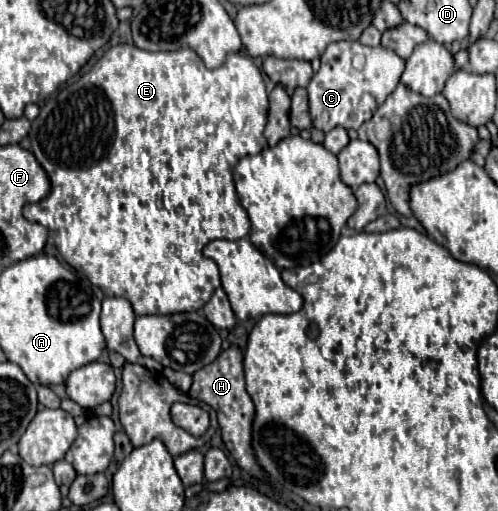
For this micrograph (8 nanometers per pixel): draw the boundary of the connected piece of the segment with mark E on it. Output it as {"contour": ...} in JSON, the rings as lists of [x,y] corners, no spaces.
{"contour":[[[128,43],[114,45],[92,65],[88,73],[48,97],[40,109],[40,115],[32,121],[32,129],[28,135],[32,145],[30,151],[48,173],[52,187],[48,197],[24,207],[24,217],[50,229],[50,237],[54,239],[56,249],[66,259],[66,263],[72,265],[78,273],[84,273],[96,287],[102,289],[106,297],[128,299],[136,315],[172,315],[182,311],[198,311],[210,299],[214,289],[220,287],[218,265],[202,255],[204,245],[214,239],[242,239],[250,231],[248,213],[242,209],[234,189],[232,169],[244,155],[260,153],[264,145],[262,131],[266,125],[266,111],[268,95],[262,73],[254,65],[254,61],[242,53],[230,53],[224,65],[216,69],[206,69],[202,59],[192,49],[150,53]]]}

